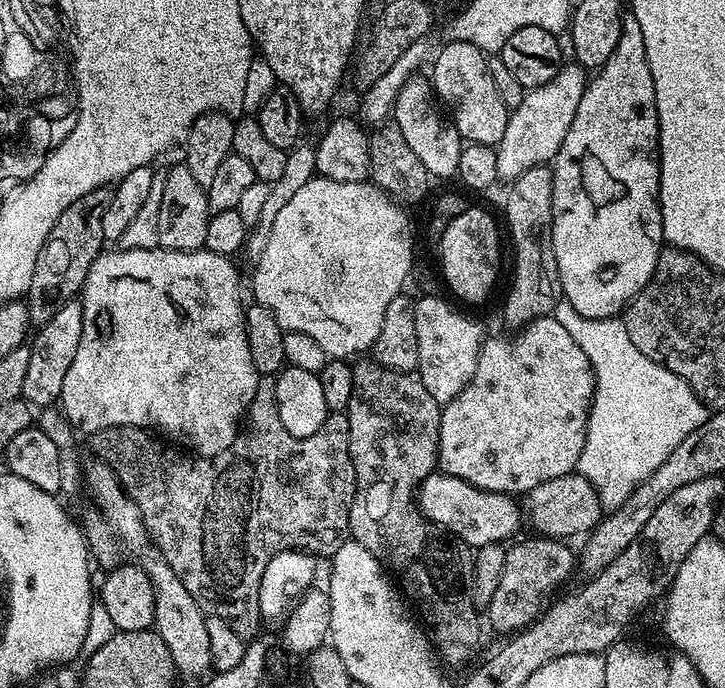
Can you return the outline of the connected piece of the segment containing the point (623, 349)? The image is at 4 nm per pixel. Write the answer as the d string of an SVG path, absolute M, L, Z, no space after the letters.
M561 299L556 305L554 315L558 322L562 322L562 326L566 326L570 338L574 338L578 346L582 346L588 361L592 363L596 378L596 390L592 407L588 411L588 427L584 434L584 449L578 465L579 475L592 472L590 482L596 480L594 486L600 484L598 488L604 488L604 480L608 480L608 488L612 488L612 480L620 480L624 488L635 490L632 480L642 483L640 476L644 478L644 472L658 470L658 466L666 462L664 452L672 452L682 442L682 438L686 438L708 421L709 405L696 396L695 390L681 376L646 358L646 354L642 354L642 350L638 350L638 346L630 342L623 319L586 318L565 299Z

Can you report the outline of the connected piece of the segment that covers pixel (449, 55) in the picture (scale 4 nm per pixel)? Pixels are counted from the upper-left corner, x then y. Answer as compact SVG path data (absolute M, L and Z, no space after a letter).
M448 40L445 45L437 54L430 75L430 83L439 103L450 113L451 123L459 130L461 141L493 146L499 144L502 134L506 134L510 109L498 95L498 86L494 86L494 78L488 69L489 57L470 42Z

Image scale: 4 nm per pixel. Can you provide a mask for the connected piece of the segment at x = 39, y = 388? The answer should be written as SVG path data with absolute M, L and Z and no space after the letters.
M79 299L66 302L50 322L39 325L36 337L30 340L30 366L26 369L26 382L22 382L23 399L37 409L43 410L55 405L62 394L62 382L66 382L66 373L74 354L78 354L78 342L82 342L82 303Z

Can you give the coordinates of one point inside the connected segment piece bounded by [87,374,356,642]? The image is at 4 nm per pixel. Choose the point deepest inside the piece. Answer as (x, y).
(217, 521)

